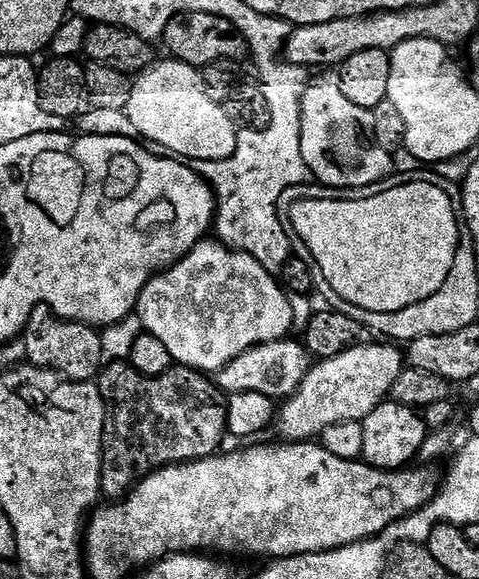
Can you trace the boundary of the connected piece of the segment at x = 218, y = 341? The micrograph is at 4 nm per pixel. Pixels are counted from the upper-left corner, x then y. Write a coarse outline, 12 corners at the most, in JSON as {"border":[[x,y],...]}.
{"border":[[204,240],[147,282],[137,315],[211,376],[284,341],[288,291]]}

